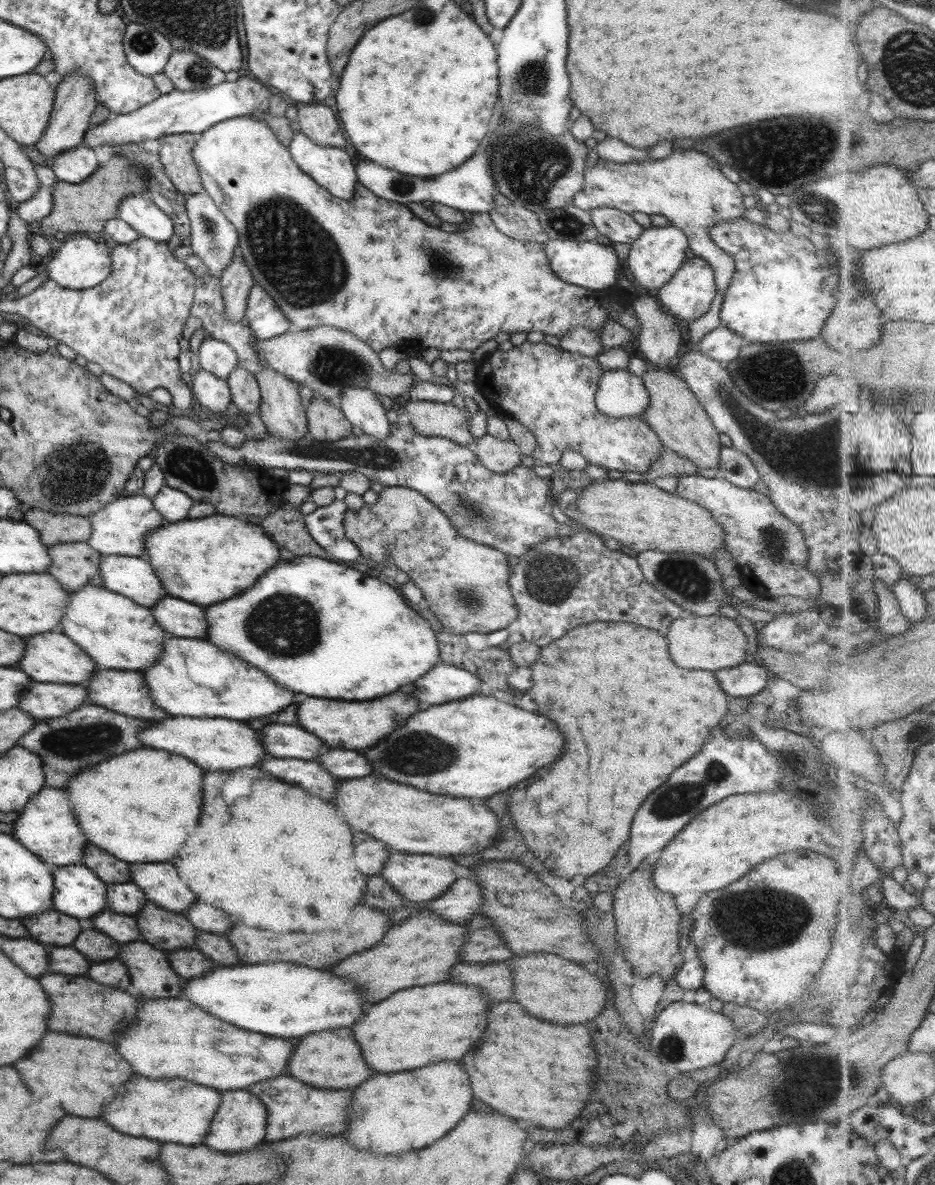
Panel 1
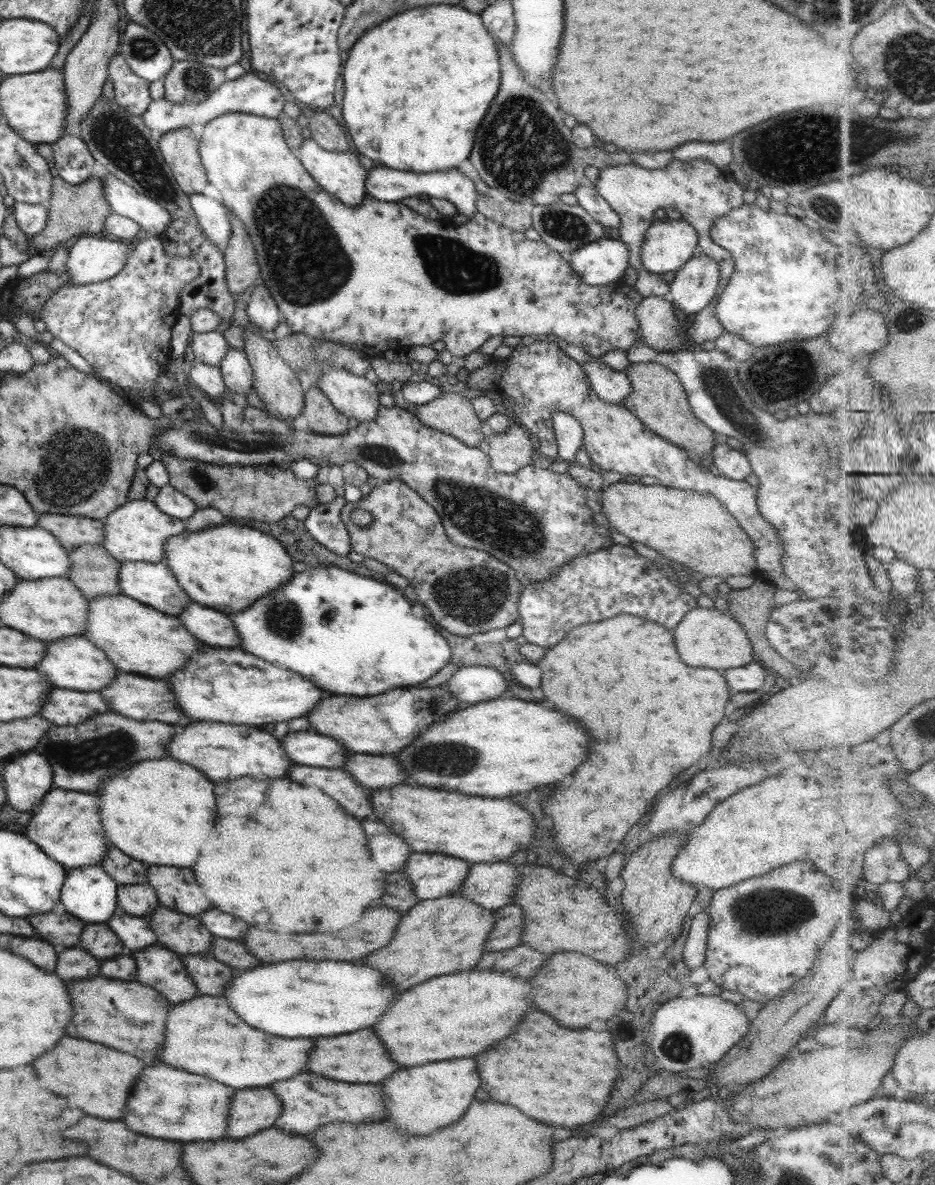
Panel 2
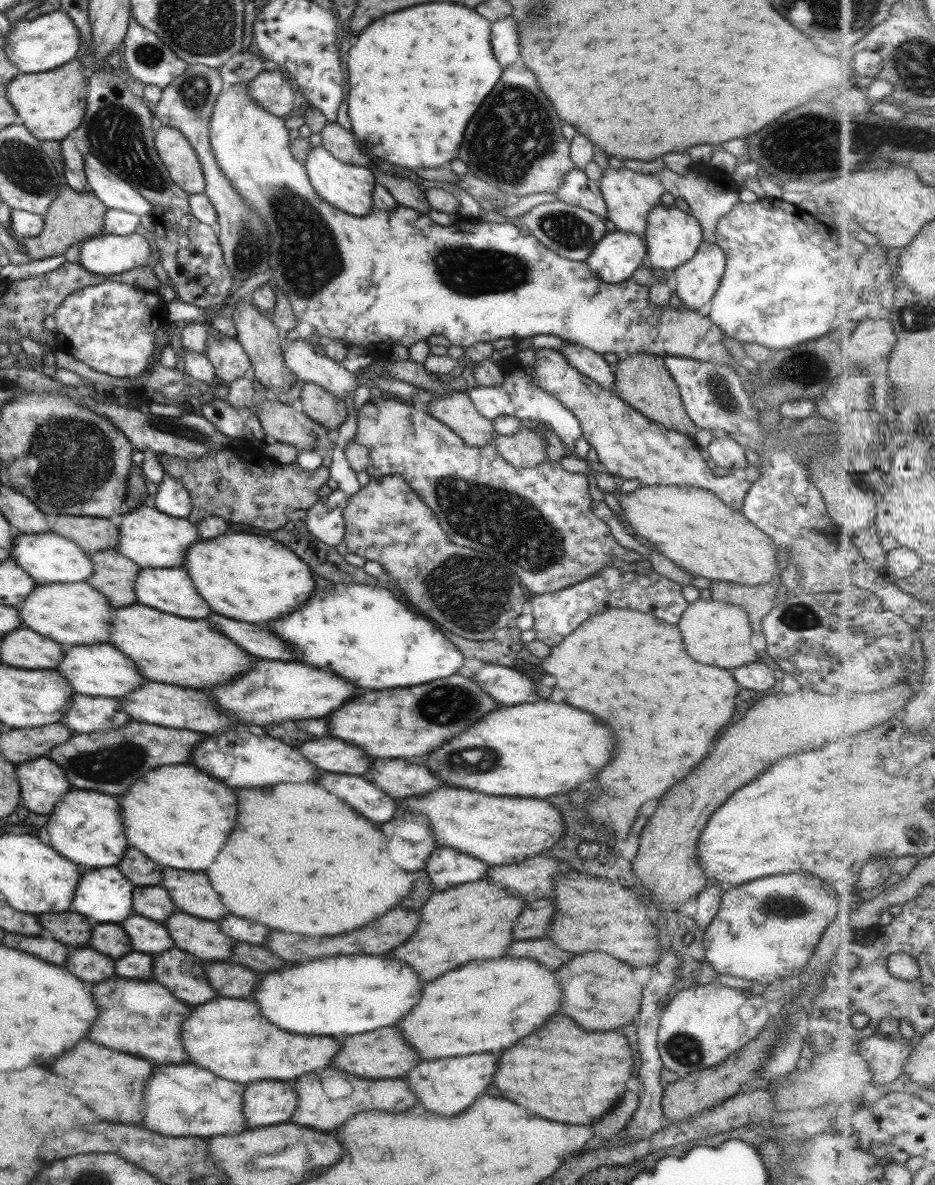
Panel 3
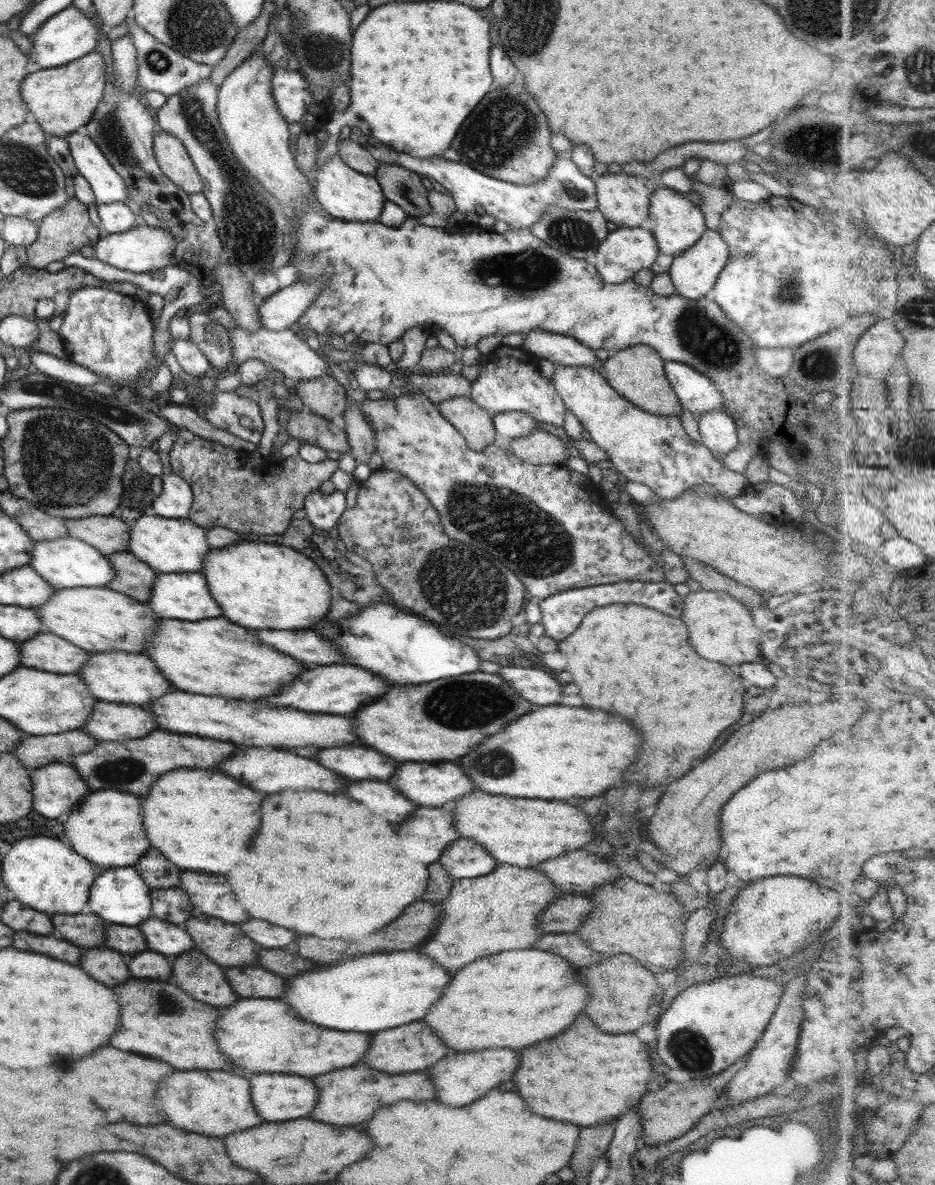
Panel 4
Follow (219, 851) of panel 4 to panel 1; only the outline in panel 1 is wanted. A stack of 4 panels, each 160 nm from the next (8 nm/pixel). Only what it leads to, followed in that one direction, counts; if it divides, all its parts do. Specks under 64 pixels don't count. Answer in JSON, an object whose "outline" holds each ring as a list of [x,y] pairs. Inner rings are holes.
{"outline":[[[133,750],[133,752],[127,752],[127,754],[121,754],[117,756],[115,760],[109,760],[109,762],[101,762],[93,768],[93,772],[89,770],[76,771],[79,774],[72,774],[67,781],[67,786],[62,786],[61,789],[65,790],[69,794],[69,800],[73,804],[73,814],[75,814],[76,821],[79,823],[82,833],[85,834],[85,838],[95,844],[97,848],[105,850],[107,854],[111,854],[112,857],[119,860],[131,863],[147,863],[147,862],[169,862],[179,846],[193,834],[193,828],[197,826],[197,820],[199,820],[199,810],[201,810],[201,776],[203,772],[189,760],[177,756],[177,754],[169,754],[169,752],[163,752],[163,750]]]}

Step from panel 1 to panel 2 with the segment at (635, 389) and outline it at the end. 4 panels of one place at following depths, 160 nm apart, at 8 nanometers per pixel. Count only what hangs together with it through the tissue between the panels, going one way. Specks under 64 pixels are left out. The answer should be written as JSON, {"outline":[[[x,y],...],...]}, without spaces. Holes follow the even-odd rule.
{"outline":[[[587,357],[580,362],[580,367],[599,400],[616,405],[622,404],[623,398],[631,390],[624,371],[610,369],[603,361],[594,357]]]}

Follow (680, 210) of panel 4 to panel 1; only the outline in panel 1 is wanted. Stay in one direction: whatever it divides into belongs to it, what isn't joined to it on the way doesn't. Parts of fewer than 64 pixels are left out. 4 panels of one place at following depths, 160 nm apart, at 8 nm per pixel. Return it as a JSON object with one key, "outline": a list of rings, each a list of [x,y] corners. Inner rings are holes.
{"outline":[[[673,225],[664,227],[649,227],[643,229],[641,234],[630,243],[628,257],[623,268],[633,283],[643,286],[643,288],[659,288],[673,276],[685,262],[685,252],[687,252],[688,240],[683,231],[676,229]]]}

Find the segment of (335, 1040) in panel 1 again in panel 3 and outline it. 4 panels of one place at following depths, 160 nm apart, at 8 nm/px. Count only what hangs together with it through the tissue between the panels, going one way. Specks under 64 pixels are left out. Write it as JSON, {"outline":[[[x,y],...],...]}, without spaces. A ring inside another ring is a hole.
{"outline":[[[379,1028],[367,1034],[354,1034],[351,1038],[343,1038],[340,1041],[341,1050],[337,1052],[337,1068],[339,1070],[351,1073],[352,1075],[368,1079],[401,1079],[405,1074],[419,1062],[415,1056],[415,1050],[403,1042],[399,1028]],[[343,1044],[343,1046],[341,1046]]]}

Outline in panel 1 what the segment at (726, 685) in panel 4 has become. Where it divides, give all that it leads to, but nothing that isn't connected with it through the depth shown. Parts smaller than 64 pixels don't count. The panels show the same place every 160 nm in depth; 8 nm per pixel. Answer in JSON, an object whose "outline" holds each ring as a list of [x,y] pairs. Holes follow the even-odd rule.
{"outline":[[[593,622],[593,624],[585,624],[585,626],[579,625],[573,630],[568,630],[563,638],[551,642],[549,646],[540,648],[540,650],[537,661],[529,666],[533,672],[531,674],[533,686],[527,690],[527,694],[537,704],[537,714],[547,716],[549,720],[553,720],[557,724],[557,728],[563,734],[569,734],[569,736],[563,736],[567,752],[555,764],[551,764],[549,768],[539,772],[539,778],[525,790],[523,802],[517,802],[517,804],[511,802],[507,810],[509,810],[509,816],[513,820],[513,826],[521,832],[527,848],[539,858],[539,862],[547,870],[551,870],[553,876],[563,876],[563,878],[570,880],[573,875],[580,874],[588,878],[591,874],[605,868],[619,846],[629,839],[629,826],[631,826],[631,820],[635,816],[633,812],[641,806],[643,798],[647,798],[647,794],[651,794],[651,790],[659,788],[675,768],[679,768],[683,762],[687,762],[687,758],[691,758],[693,754],[699,752],[701,744],[709,738],[707,734],[711,732],[711,728],[715,728],[719,724],[719,720],[724,718],[725,712],[727,712],[727,700],[725,700],[723,690],[719,690],[720,684],[717,684],[717,680],[713,678],[711,672],[677,668],[669,660],[667,644],[665,644],[663,636],[659,636],[653,630],[645,630],[641,626],[629,624],[629,622]],[[619,738],[621,738],[621,744],[627,742],[631,746],[619,748]],[[543,854],[545,854],[545,858],[543,858]]]}

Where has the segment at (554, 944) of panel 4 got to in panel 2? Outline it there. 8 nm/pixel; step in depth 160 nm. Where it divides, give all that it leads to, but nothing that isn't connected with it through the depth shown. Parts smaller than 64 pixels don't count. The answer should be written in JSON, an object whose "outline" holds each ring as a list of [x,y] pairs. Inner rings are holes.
{"outline":[[[517,945],[507,950],[486,952],[474,966],[478,971],[483,969],[509,973],[511,976],[529,979],[529,974],[535,976],[542,967],[547,955],[530,949],[527,945]]]}

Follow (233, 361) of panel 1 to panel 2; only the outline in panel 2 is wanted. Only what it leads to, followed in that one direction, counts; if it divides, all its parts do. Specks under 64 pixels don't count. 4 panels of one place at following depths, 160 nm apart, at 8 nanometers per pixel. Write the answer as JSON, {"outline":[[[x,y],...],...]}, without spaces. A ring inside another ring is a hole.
{"outline":[[[218,330],[203,333],[194,333],[188,344],[190,358],[218,368],[221,357],[229,348],[222,333]]]}

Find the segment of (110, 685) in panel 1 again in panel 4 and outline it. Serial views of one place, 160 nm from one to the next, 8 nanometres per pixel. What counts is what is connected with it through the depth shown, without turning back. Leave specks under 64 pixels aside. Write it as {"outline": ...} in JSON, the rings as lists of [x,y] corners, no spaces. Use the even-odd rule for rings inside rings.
{"outline":[[[169,692],[153,702],[153,712],[157,716],[157,724],[165,730],[177,734],[195,734],[199,738],[209,738],[235,746],[271,746],[271,748],[303,748],[303,746],[343,746],[353,744],[355,726],[345,716],[331,714],[307,714],[299,710],[287,708],[271,708],[262,702],[241,702],[241,700],[225,700],[213,696],[185,694],[185,692]]]}

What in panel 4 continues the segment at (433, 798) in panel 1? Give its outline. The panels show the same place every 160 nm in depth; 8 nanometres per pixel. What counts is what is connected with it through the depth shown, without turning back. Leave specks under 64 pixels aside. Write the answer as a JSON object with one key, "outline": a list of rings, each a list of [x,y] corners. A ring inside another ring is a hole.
{"outline":[[[477,788],[453,800],[450,808],[458,836],[483,846],[498,863],[533,868],[593,840],[589,818],[575,806],[529,798],[489,796]]]}

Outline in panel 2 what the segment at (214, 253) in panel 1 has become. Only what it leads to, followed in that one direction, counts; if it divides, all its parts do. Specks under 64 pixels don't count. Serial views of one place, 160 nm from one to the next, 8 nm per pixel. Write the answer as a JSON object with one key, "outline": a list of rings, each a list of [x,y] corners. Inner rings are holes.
{"outline":[[[202,193],[188,195],[188,201],[205,236],[217,248],[225,247],[231,232],[227,208]]]}

